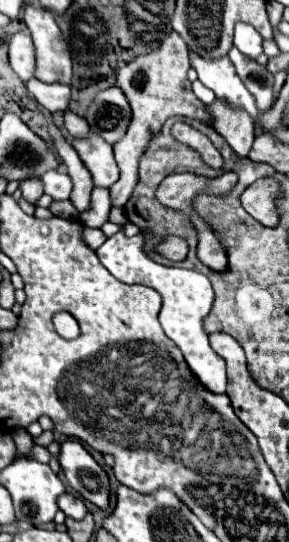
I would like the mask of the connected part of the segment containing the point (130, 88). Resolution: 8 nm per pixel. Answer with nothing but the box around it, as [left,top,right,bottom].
[109,32,209,208]

